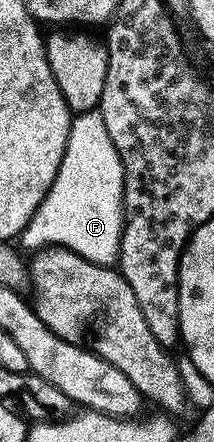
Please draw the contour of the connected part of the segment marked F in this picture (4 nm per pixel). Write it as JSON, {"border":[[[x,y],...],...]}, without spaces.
{"border":[[[100,110],[74,114],[59,173],[55,173],[51,189],[21,232],[20,246],[32,249],[66,247],[92,263],[116,264],[121,244],[124,188],[123,165],[119,153],[115,153],[115,145],[111,145]]]}

